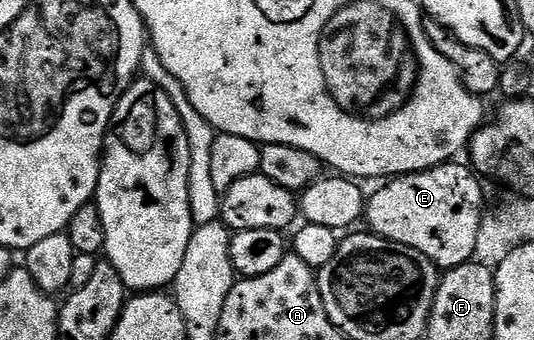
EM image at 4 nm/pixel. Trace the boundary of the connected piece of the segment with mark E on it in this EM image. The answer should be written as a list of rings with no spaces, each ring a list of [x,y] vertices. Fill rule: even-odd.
[[[458,163],[437,164],[423,172],[387,179],[383,188],[369,193],[364,213],[365,227],[373,235],[412,249],[431,265],[438,267],[439,264],[439,269],[449,270],[471,263],[484,217],[483,181],[465,163]]]

